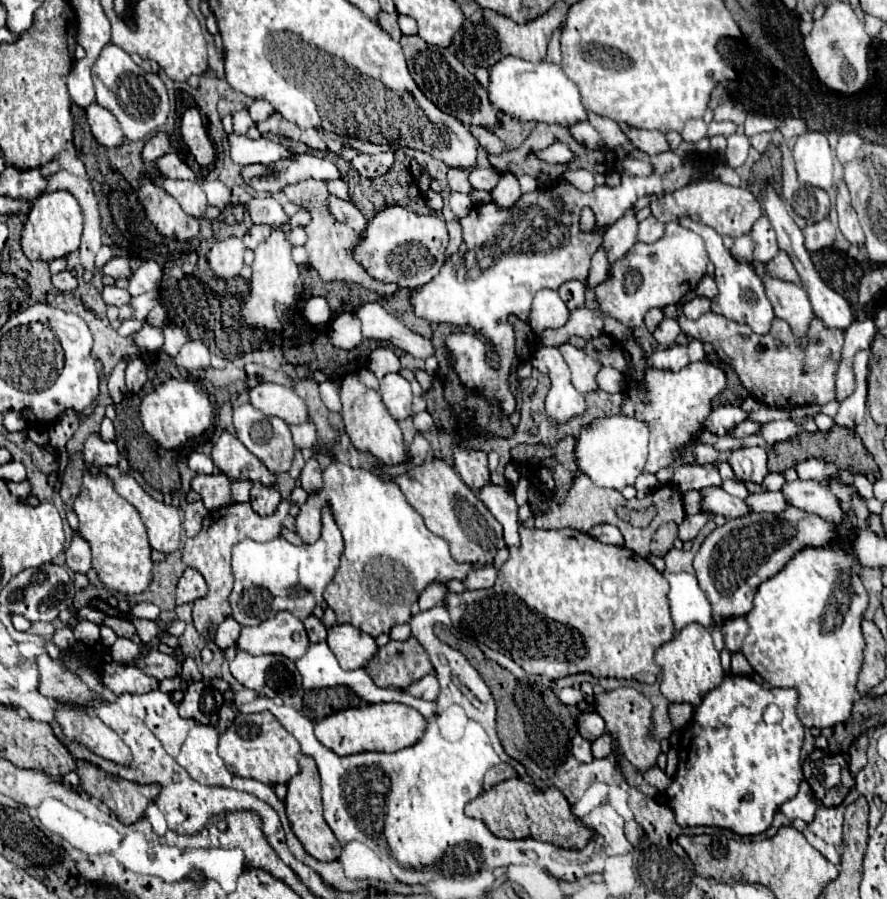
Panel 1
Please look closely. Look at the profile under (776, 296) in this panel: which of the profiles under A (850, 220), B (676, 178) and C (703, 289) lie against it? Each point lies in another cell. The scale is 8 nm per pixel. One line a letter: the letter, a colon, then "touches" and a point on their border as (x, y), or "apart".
A: apart
B: apart
C: apart

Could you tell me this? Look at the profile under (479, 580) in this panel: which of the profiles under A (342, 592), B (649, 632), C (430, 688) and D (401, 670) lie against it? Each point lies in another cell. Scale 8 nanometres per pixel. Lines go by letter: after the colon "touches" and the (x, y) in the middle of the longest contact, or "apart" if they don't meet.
A: touches (468, 572)
B: touches (486, 588)
C: apart
D: apart

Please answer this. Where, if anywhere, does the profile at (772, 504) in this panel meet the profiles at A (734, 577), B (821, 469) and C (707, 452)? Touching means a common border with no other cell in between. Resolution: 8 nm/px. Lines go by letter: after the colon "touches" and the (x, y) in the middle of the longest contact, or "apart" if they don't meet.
A: touches (769, 512)
B: apart
C: apart

